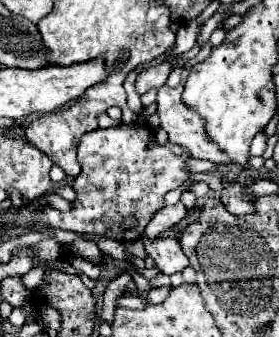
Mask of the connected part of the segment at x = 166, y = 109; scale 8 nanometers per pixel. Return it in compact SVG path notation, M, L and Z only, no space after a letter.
M183 84L177 88L161 86L157 94L157 114L161 118L161 128L169 134L169 140L187 148L193 158L205 158L215 164L229 164L227 154L219 150L217 144L207 140L207 128L203 128L203 118L191 112L183 104Z

